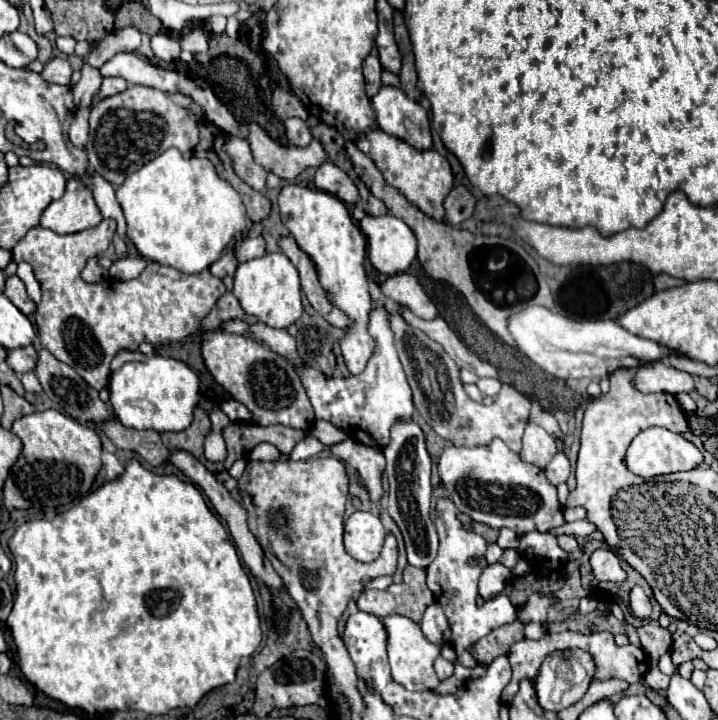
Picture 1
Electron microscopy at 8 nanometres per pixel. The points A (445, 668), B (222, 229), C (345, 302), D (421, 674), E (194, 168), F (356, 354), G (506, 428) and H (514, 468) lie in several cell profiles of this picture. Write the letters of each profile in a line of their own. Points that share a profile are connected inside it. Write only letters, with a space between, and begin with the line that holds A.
A
B E
C F
D
G
H

